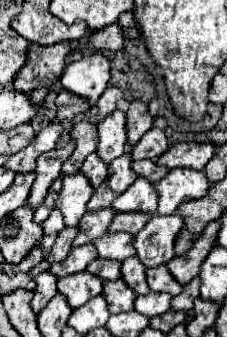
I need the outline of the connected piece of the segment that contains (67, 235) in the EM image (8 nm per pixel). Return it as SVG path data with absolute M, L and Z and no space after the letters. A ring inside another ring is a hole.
M64 228L64 230L58 234L58 238L56 238L52 250L50 250L50 256L48 256L46 260L42 260L42 262L30 272L30 276L38 276L38 274L46 272L54 262L62 262L62 260L68 256L68 252L70 252L70 246L72 246L72 240L76 238L76 234L78 234L78 228Z

